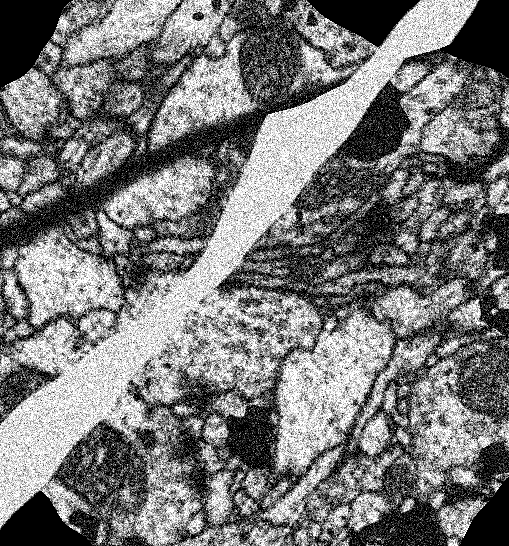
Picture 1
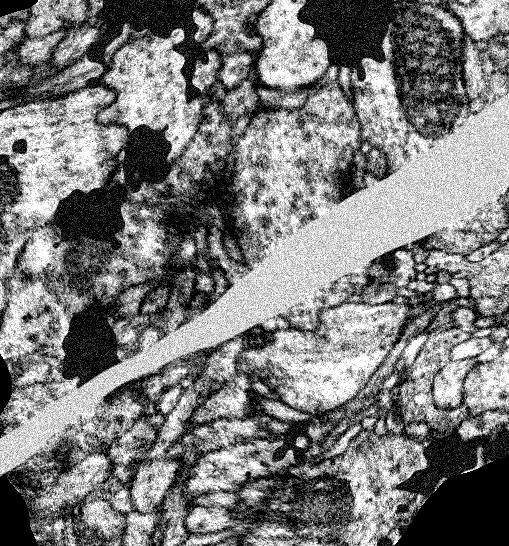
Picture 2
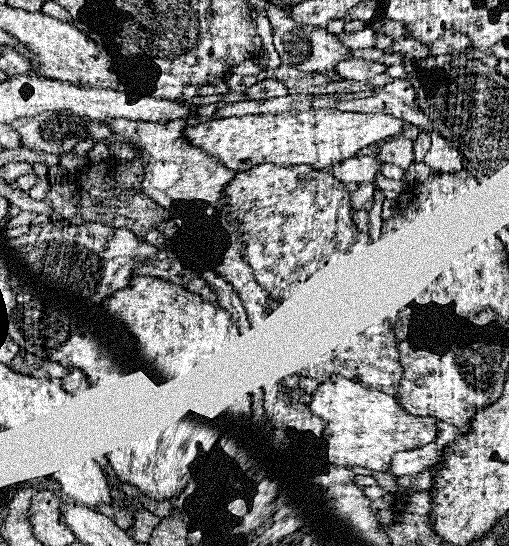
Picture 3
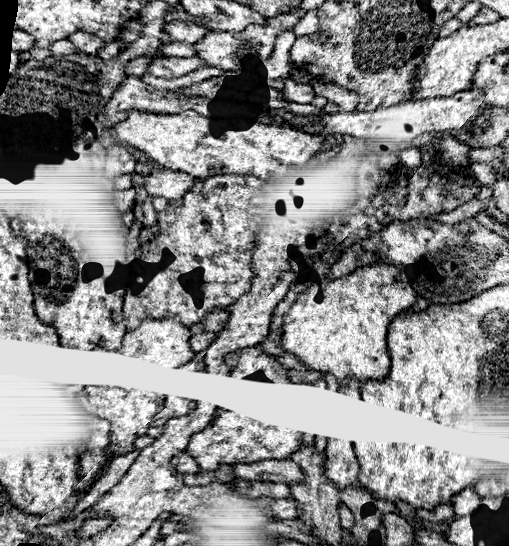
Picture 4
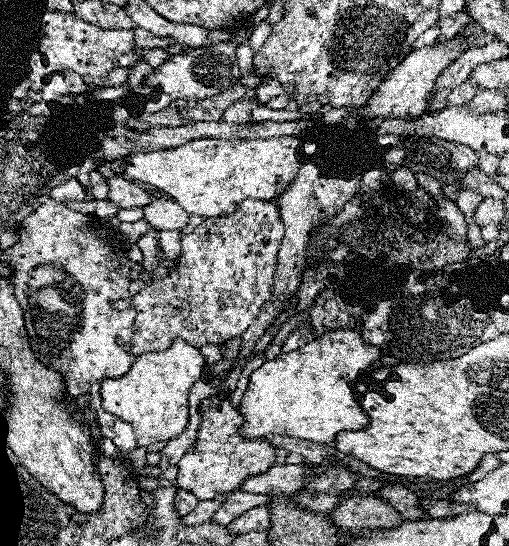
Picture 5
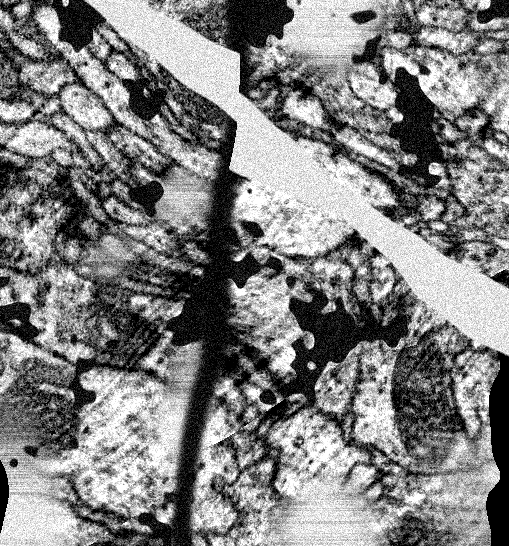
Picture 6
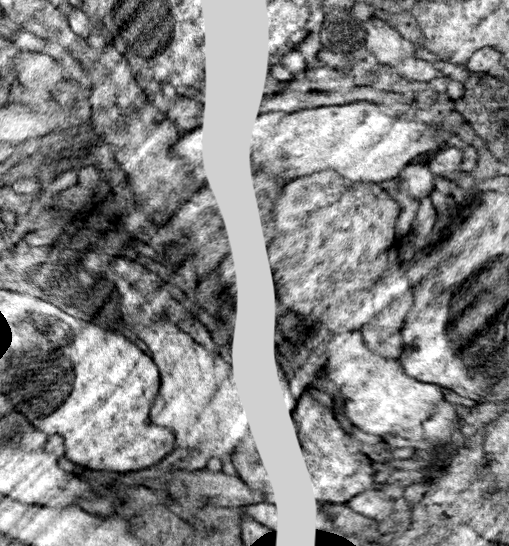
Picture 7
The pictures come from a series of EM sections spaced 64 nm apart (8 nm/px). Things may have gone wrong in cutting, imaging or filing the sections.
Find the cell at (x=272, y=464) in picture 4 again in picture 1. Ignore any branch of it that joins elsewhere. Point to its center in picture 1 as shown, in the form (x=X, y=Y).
(x=100, y=162)

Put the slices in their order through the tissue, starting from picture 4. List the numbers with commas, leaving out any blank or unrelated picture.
4, 3, 5, 7, 1, 6, 2

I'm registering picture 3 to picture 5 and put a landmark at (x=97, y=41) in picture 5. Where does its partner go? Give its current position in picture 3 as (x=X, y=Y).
(x=414, y=6)

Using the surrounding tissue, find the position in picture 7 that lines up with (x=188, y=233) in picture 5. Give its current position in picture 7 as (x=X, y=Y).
(x=394, y=199)

